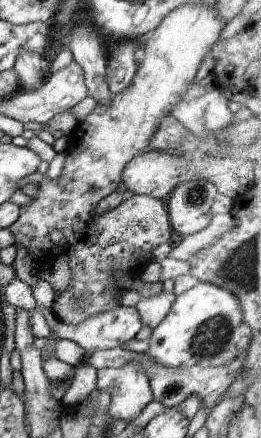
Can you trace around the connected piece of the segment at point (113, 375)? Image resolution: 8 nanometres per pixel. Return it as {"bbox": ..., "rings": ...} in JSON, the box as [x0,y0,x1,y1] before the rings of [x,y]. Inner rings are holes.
{"bbox":[96,363,153,422],"rings":[[[135,363],[119,369],[98,369],[96,388],[106,390],[111,396],[107,414],[112,420],[131,422],[144,410],[146,404],[153,400],[149,378],[144,371],[135,367]]]}

